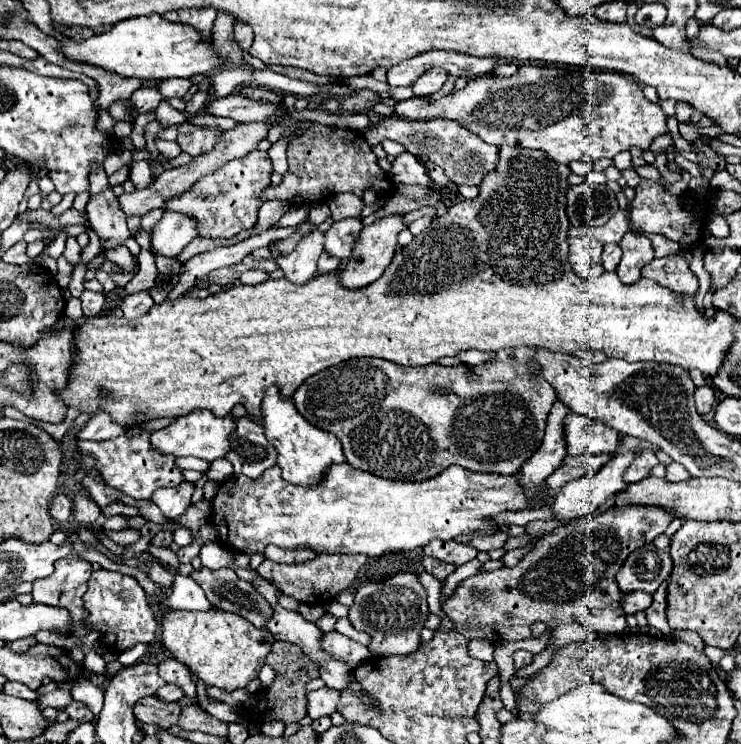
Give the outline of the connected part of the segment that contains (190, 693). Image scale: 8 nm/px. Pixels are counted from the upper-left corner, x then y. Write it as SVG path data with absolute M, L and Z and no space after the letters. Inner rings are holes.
M174 658L164 660L164 662L158 666L158 674L160 674L168 684L180 686L182 692L184 692L184 696L186 696L186 698L192 698L192 700L196 702L196 706L200 706L198 696L196 696L196 686L194 686L194 682L190 680L190 672L188 672L188 668L186 668L182 662L178 662L178 660L174 660Z

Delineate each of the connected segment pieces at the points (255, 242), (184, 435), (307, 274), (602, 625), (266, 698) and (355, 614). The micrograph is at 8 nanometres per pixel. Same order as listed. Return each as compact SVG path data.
M286 226L286 228L270 228L258 236L252 236L244 242L238 242L234 246L228 248L216 248L204 254L196 254L194 258L190 258L186 264L182 264L179 274L179 282L177 286L169 291L166 301L172 301L181 297L189 288L196 284L196 280L208 276L208 272L222 268L222 266L230 266L240 262L240 258L244 258L248 252L260 248L260 246L268 246L274 240L280 238L288 238L292 236L296 230L296 226Z
M194 410L190 414L178 416L170 422L170 426L156 430L150 434L150 444L154 450L160 454L172 454L172 456L196 456L206 462L214 462L216 458L222 458L228 448L228 436L234 432L234 420L230 416L226 418L216 418L208 410Z
M314 232L314 234L306 236L304 240L300 240L298 246L296 246L290 254L280 256L280 258L276 258L274 262L284 270L284 278L286 278L286 280L290 280L290 282L294 282L294 284L306 284L306 282L310 282L310 280L314 278L314 274L316 274L316 262L318 262L318 258L320 258L320 254L322 254L322 232Z
M628 506L628 508L624 508L624 510L620 510L620 508L608 508L608 510L606 510L604 514L600 514L600 516L586 516L586 518L580 518L580 520L572 520L572 522L556 528L554 534L548 534L548 536L540 538L540 540L534 544L534 548L532 548L514 568L506 568L506 566L504 566L504 568L498 568L498 570L482 572L482 574L476 574L476 576L472 576L472 578L462 580L460 586L456 588L454 596L442 604L442 610L456 622L454 630L458 630L460 634L464 634L466 638L486 638L494 642L500 640L526 640L526 638L530 638L530 626L532 626L536 620L548 624L550 628L556 628L556 626L560 626L560 624L580 622L580 624L584 624L586 628L590 628L592 632L598 632L598 634L620 634L620 632L626 630L626 620L624 620L624 612L618 610L618 608L620 608L620 600L622 600L622 592L620 592L620 588L618 588L618 584L616 584L616 572L618 572L620 566L624 564L624 560L630 556L630 552L634 552L636 548L640 548L640 546L644 546L644 544L650 544L656 536L660 536L660 534L668 528L668 524L670 524L672 520L674 520L672 512L668 512L668 510L664 510L664 508L648 508L648 506Z
M274 642L266 662L272 664L276 678L274 678L272 686L268 686L256 694L256 702L244 712L244 718L252 724L264 724L264 722L274 722L274 720L282 720L286 726L298 724L304 718L302 698L306 698L306 682L320 678L318 664L308 660L308 656L304 656L300 646L288 644L288 642Z
M400 572L384 582L370 582L360 586L348 614L348 620L356 630L362 630L372 636L372 644L368 646L372 656L416 652L420 646L420 630L424 628L426 618L426 590L414 572Z

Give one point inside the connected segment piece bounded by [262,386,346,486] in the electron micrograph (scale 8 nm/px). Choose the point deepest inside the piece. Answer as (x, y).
(304, 452)

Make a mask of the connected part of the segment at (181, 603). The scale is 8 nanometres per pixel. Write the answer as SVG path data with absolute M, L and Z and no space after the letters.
M176 574L172 584L172 594L164 600L164 604L158 608L160 612L170 610L206 610L212 608L212 604L206 600L206 595L202 588L188 576Z

